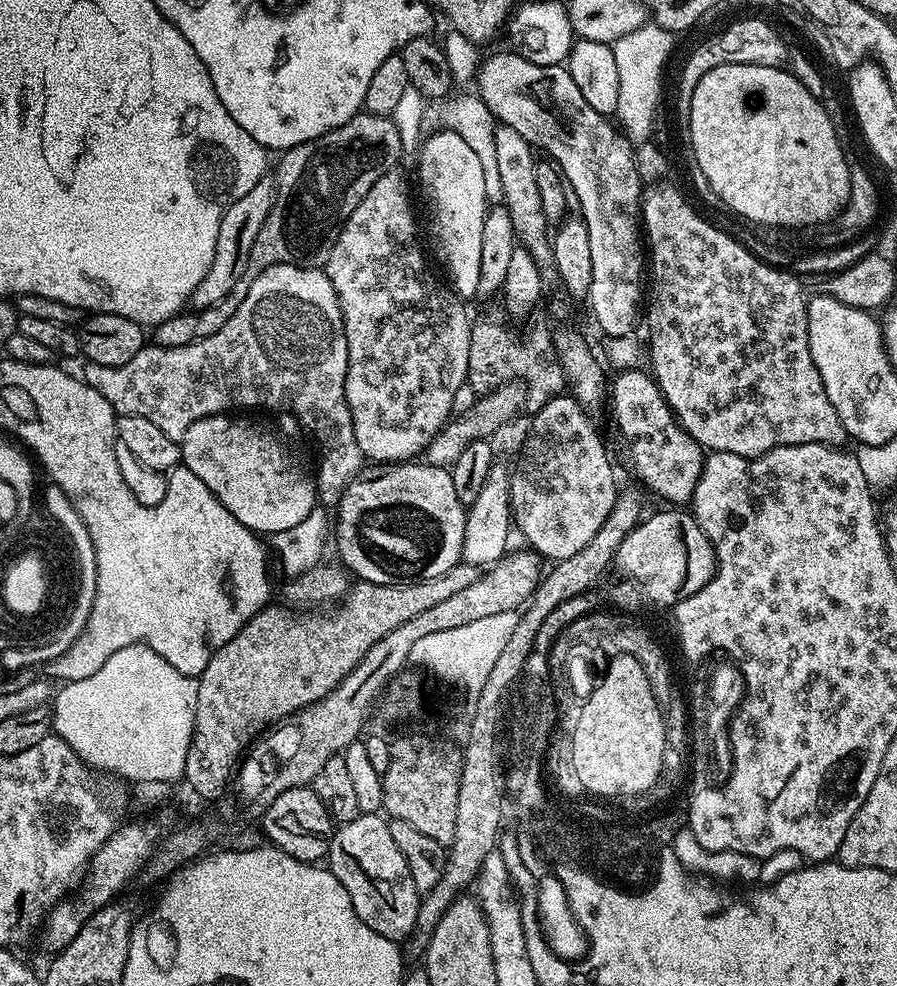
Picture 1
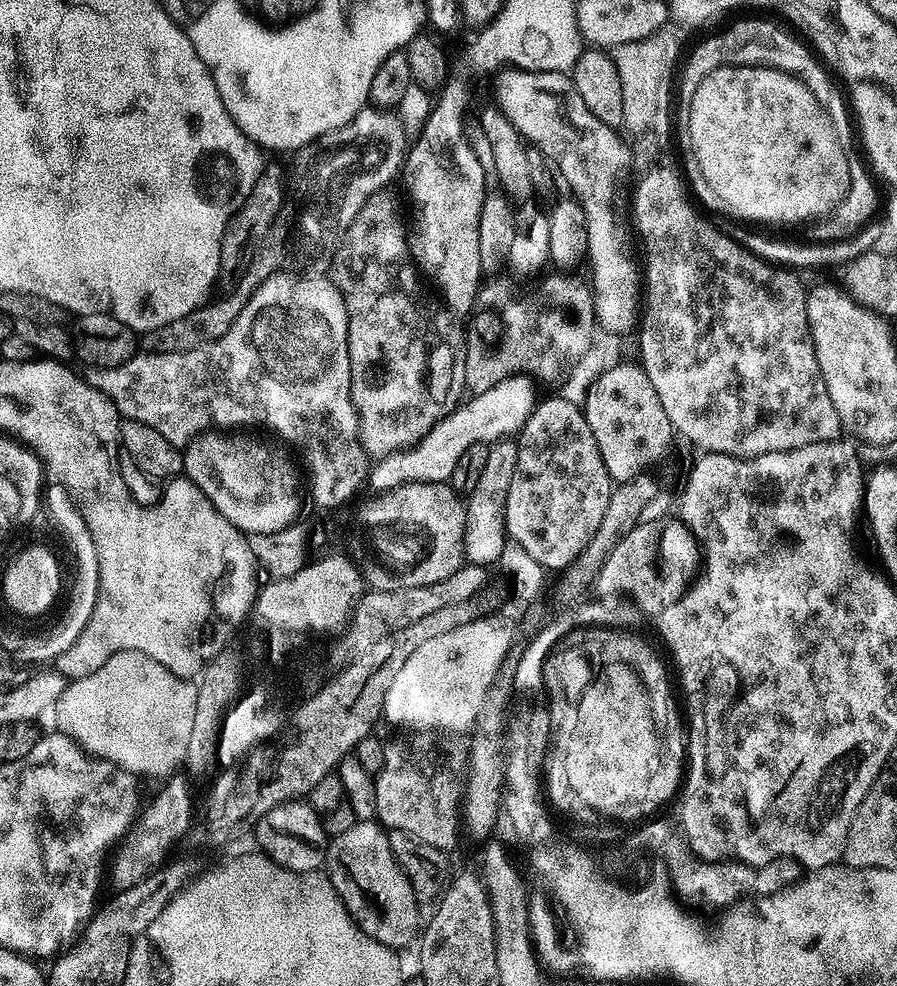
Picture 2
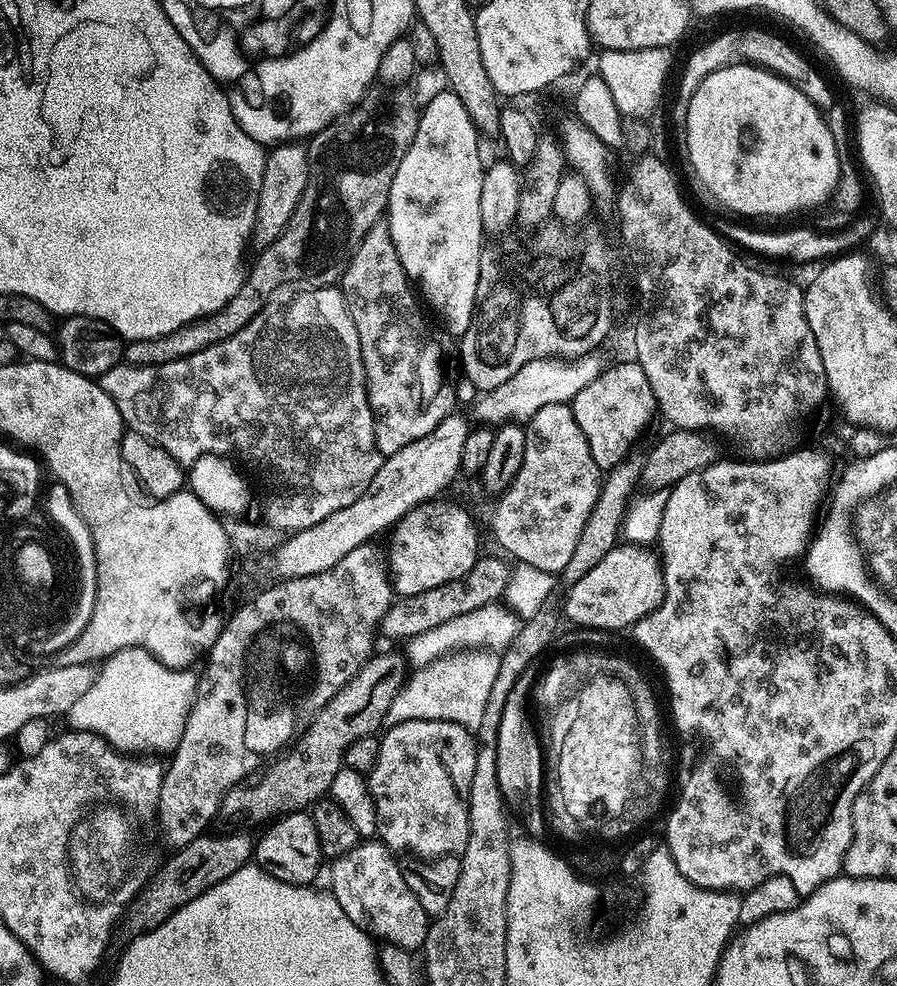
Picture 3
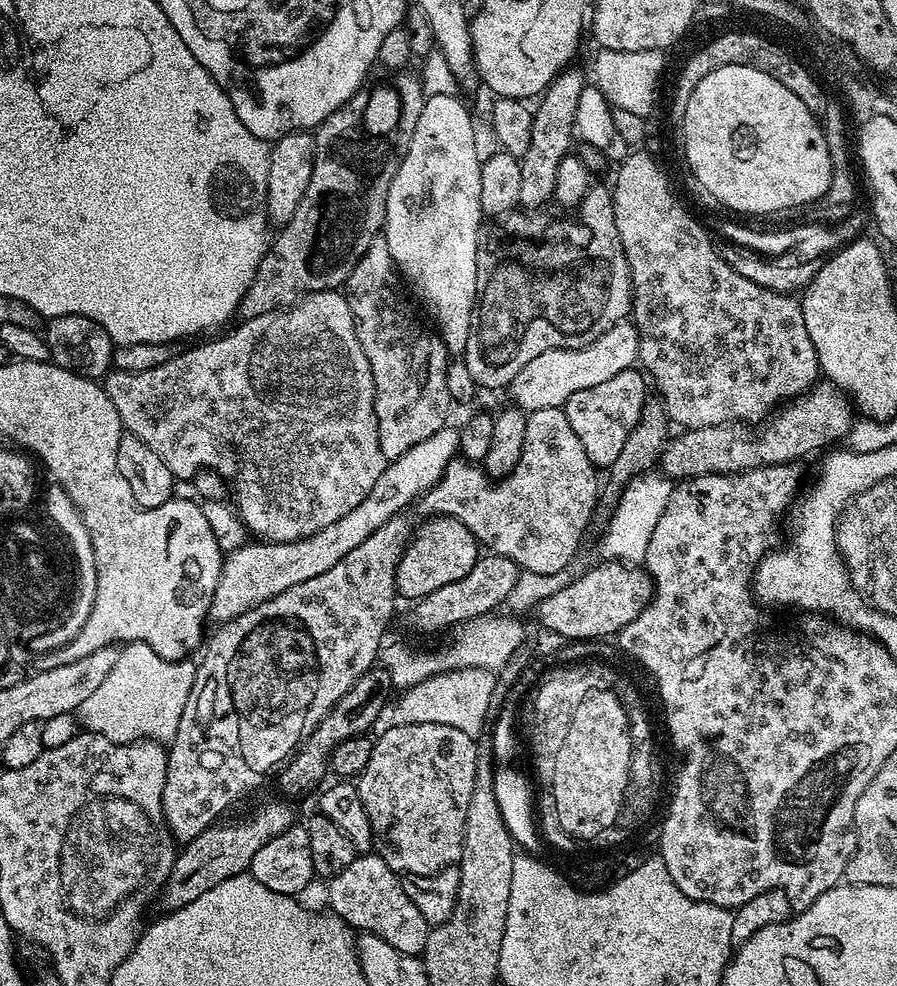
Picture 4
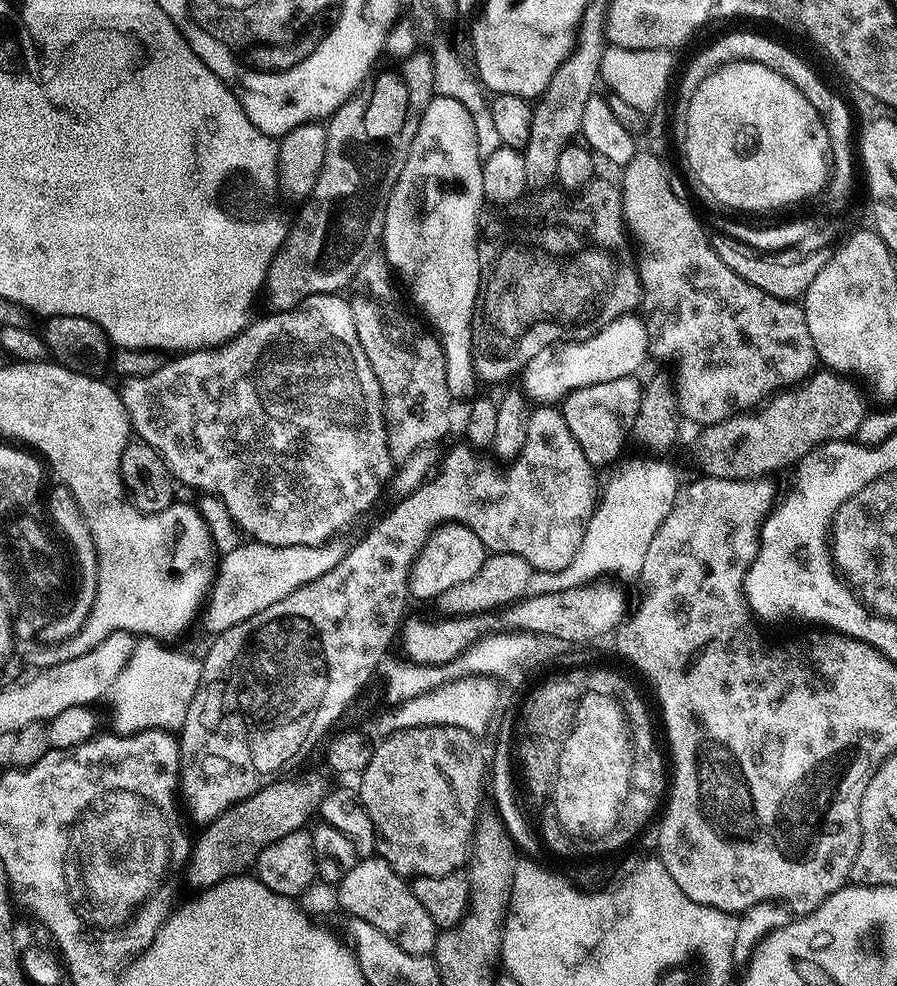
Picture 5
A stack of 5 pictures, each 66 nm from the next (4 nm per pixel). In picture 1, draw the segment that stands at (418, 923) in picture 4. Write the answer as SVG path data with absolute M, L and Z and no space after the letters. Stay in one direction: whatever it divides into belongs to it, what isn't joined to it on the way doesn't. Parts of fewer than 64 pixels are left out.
M361 814L354 822L339 825L328 846L326 867L346 888L354 914L358 914L374 934L397 942L413 935L422 893L414 886L410 866L406 866L406 858L402 858L394 838L390 838L388 820L383 815Z

